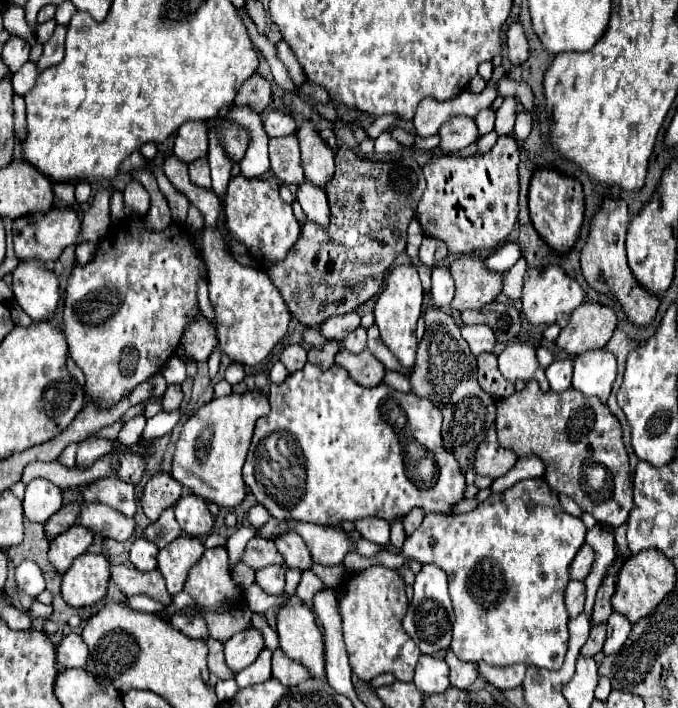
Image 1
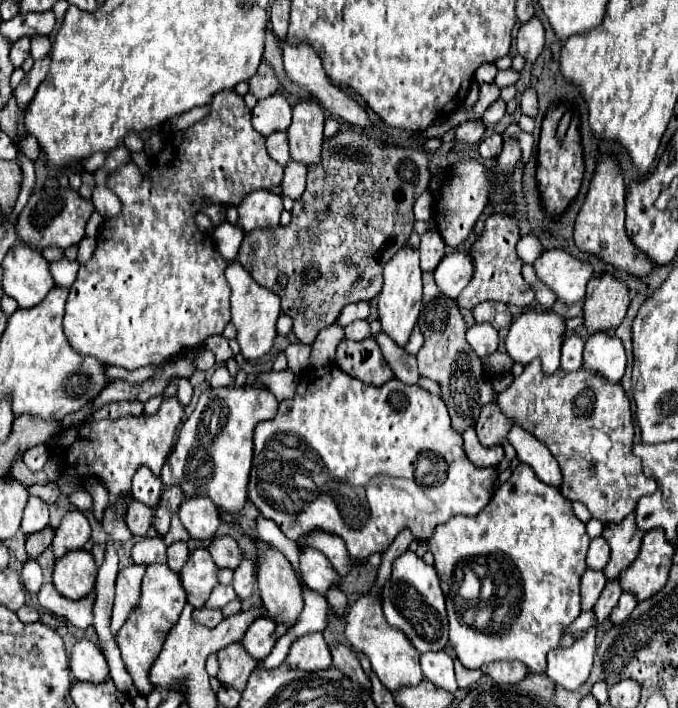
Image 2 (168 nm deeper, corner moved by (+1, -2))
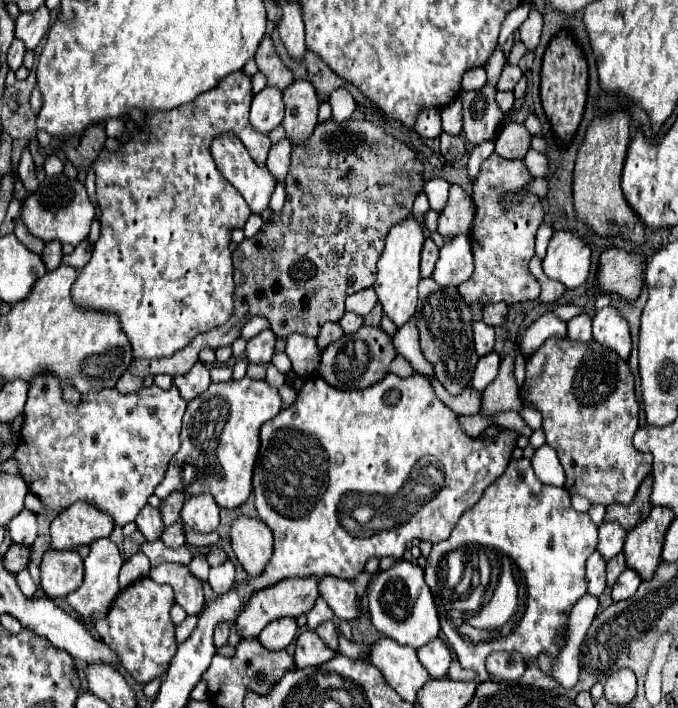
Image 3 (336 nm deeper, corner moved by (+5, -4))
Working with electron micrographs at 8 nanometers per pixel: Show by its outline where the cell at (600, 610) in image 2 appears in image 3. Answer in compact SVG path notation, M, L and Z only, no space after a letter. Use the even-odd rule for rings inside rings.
M620 552L618 556L614 556L614 558L608 560L608 574L606 574L606 582L608 582L608 586L614 584L614 580L620 576L620 572L622 572L624 568L626 568L626 560L624 560L622 552Z

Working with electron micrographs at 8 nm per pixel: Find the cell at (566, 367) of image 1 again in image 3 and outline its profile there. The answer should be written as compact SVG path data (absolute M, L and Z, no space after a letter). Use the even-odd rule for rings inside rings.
M580 314L568 322L568 338L590 342L592 340L592 318L588 314Z

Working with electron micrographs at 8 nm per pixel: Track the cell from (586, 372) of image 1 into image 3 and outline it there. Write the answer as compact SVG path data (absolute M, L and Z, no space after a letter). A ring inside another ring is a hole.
M606 306L606 308L598 310L594 316L592 334L594 334L596 342L614 350L620 358L626 360L630 356L630 350L632 350L630 328L618 308Z

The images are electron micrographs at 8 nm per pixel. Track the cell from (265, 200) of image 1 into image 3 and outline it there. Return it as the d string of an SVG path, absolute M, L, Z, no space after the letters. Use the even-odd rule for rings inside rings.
M226 132L226 134L220 134L214 138L212 146L210 146L210 152L214 156L214 164L216 168L222 172L222 176L244 196L244 200L248 202L250 210L254 214L260 214L264 208L268 208L268 200L270 200L270 194L276 186L276 178L270 174L270 170L266 166L258 166L248 150L244 148L244 144L240 142L238 136L234 136L232 132Z

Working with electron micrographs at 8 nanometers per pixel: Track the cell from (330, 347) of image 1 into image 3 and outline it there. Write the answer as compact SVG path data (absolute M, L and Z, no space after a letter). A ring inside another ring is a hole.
M328 322L322 330L320 330L320 334L318 334L318 348L320 350L324 350L328 344L332 344L332 342L336 342L338 338L342 338L342 328L340 328L340 324L338 322Z

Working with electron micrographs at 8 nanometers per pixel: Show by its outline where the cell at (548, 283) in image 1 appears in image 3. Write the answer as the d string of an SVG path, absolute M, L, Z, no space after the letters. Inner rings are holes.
M560 230L552 236L542 268L548 278L562 282L568 290L578 288L590 274L590 246L574 232Z

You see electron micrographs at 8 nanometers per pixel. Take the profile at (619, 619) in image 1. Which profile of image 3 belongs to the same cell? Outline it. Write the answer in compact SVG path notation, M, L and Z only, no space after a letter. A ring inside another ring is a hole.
M626 568L612 586L612 600L620 602L620 600L626 600L626 598L634 596L640 582L642 582L642 578L638 576L638 572L634 572L632 568Z

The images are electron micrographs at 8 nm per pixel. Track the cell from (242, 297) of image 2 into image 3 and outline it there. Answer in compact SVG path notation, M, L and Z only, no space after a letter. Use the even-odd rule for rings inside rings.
M262 330L260 334L256 334L254 338L248 340L246 346L246 358L250 362L258 362L258 364L268 364L274 356L274 346L276 346L276 338L272 330Z

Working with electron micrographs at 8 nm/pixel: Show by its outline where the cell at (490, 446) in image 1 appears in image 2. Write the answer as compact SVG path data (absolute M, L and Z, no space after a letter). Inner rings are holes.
M494 402L482 408L476 424L476 434L482 446L494 448L494 446L502 446L502 442L508 438L510 428L512 428L510 418L506 418Z

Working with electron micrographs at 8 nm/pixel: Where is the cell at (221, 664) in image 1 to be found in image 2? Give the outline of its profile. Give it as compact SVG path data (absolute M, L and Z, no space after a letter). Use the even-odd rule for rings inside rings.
M234 642L218 652L218 664L220 664L218 680L222 684L228 684L228 686L236 688L238 692L242 692L248 682L250 672L256 668L258 660L250 658L244 652L244 648L238 642Z

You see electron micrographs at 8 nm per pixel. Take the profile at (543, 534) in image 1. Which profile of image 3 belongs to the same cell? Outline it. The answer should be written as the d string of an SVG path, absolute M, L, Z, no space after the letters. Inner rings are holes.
M526 458L512 460L510 466L506 468L506 472L494 484L490 484L490 488L486 488L482 500L478 500L478 504L474 504L474 508L468 508L462 514L462 520L458 520L450 538L432 546L428 564L424 568L426 584L430 586L430 590L434 594L436 608L440 614L442 634L448 640L448 644L452 646L452 650L458 654L460 664L464 668L474 668L478 672L478 682L486 682L486 680L490 680L490 674L484 668L484 660L494 650L516 650L524 656L526 662L530 662L532 658L536 658L544 652L548 656L556 656L558 648L562 648L564 636L568 632L568 618L570 618L572 606L586 594L584 564L586 564L586 558L596 550L596 546L598 546L598 526L588 518L586 512L576 512L570 506L568 492L564 488L542 484L536 478L530 460L526 460ZM454 550L472 550L472 554L482 554L482 558L474 558L474 560L500 560L500 566L514 568L514 582L518 586L518 596L516 596L518 598L518 604L516 604L518 616L512 618L514 622L508 622L510 628L506 628L506 632L500 630L496 636L492 632L486 632L484 636L480 636L482 640L478 640L478 642L474 642L466 634L466 622L464 622L462 614L456 612L456 604L454 604L456 594L446 584L446 578L448 578L446 554L454 552Z

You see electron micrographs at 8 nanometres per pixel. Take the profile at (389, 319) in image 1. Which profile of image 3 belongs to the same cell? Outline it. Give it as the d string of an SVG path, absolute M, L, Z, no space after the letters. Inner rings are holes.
M412 214L394 224L386 236L386 248L378 260L378 280L374 282L374 290L378 294L378 300L384 308L384 314L390 316L394 320L396 326L402 326L404 322L408 322L414 312L416 312L416 300L418 300L418 282L420 282L420 252L422 252L422 244L424 244L426 236L424 236L424 226L422 222L418 222Z

